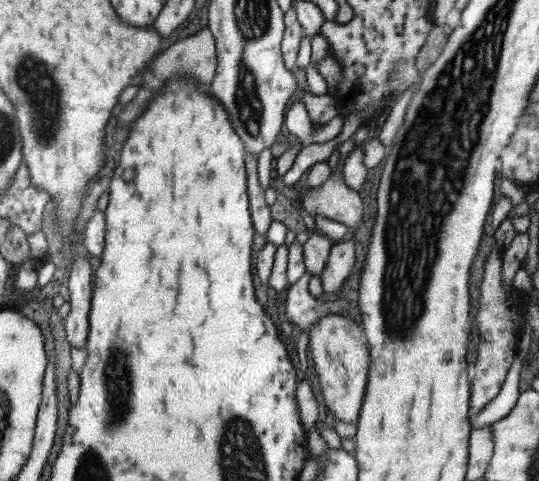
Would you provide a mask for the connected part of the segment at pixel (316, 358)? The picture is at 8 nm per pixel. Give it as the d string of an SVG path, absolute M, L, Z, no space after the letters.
M323 312L307 330L309 353L317 371L323 402L335 418L354 424L357 420L367 382L368 344L362 330L339 313Z

